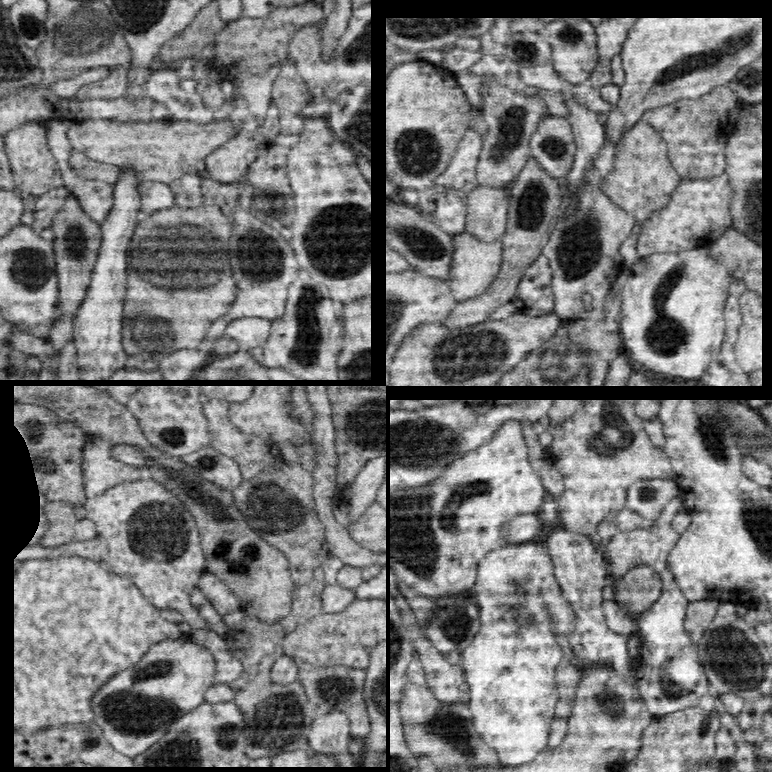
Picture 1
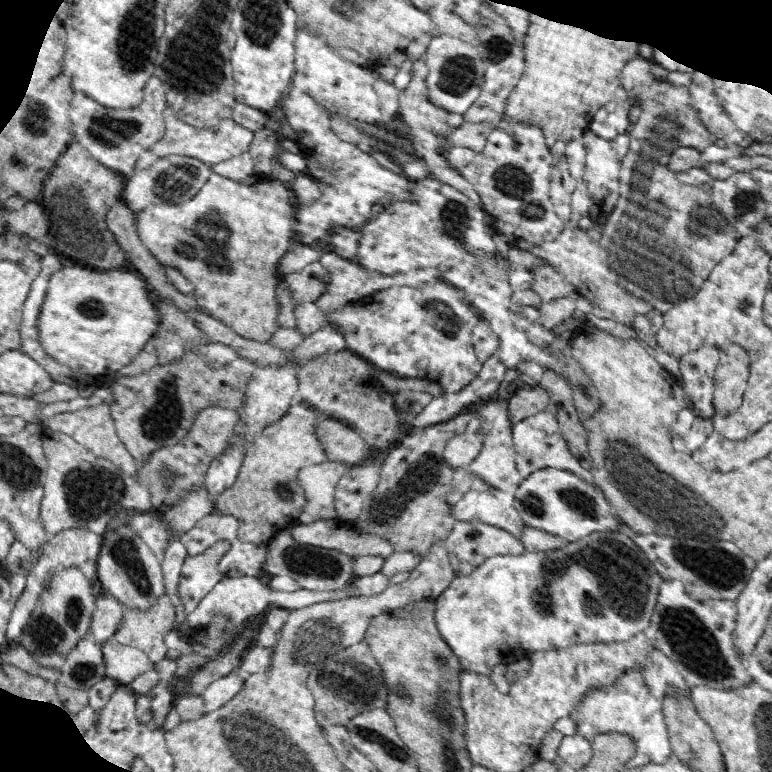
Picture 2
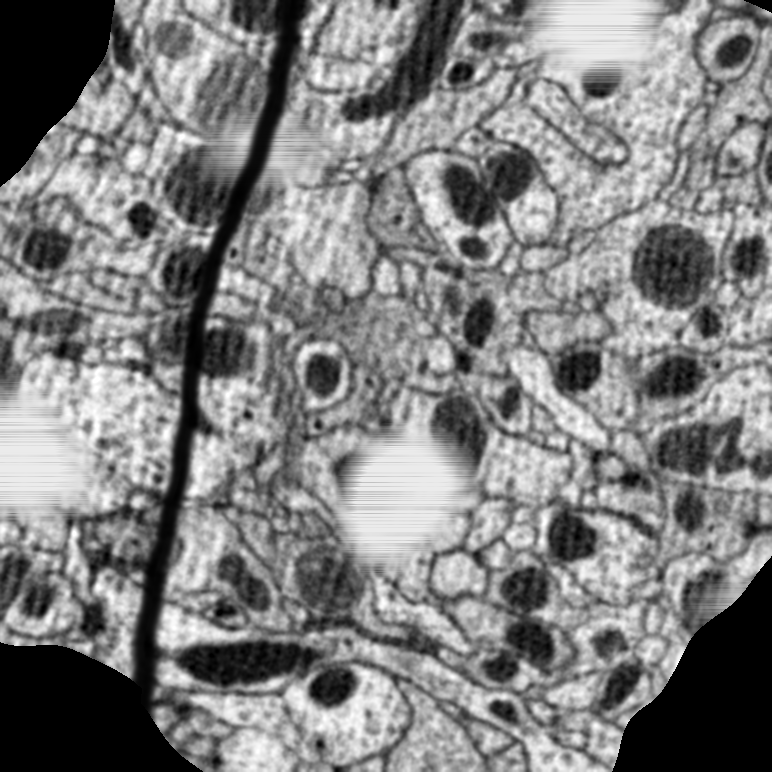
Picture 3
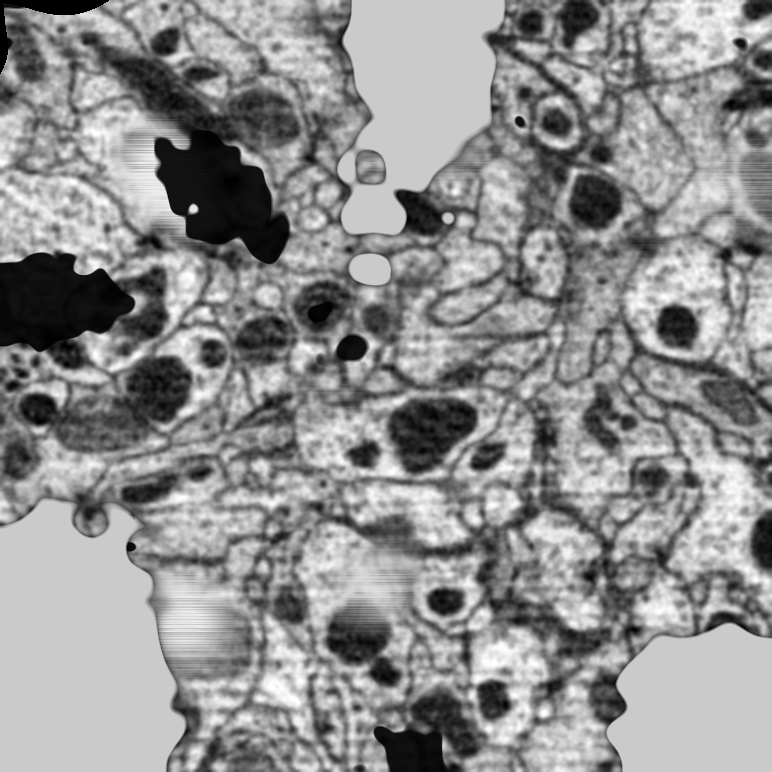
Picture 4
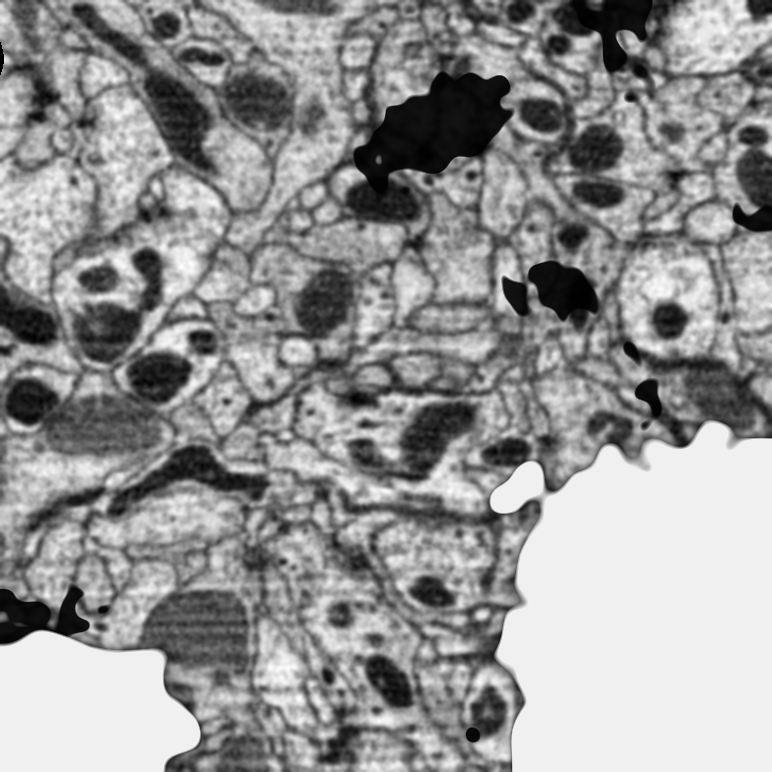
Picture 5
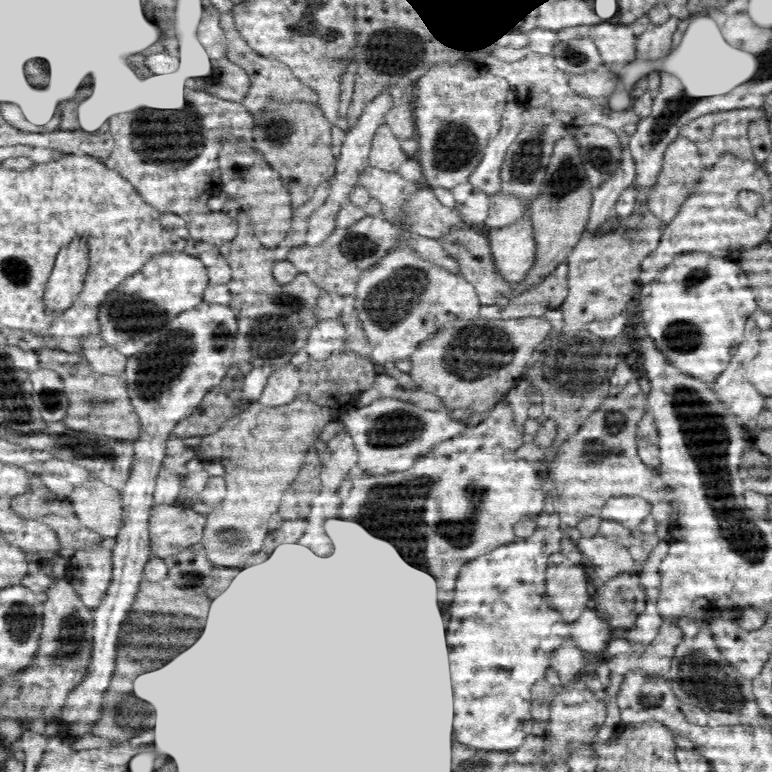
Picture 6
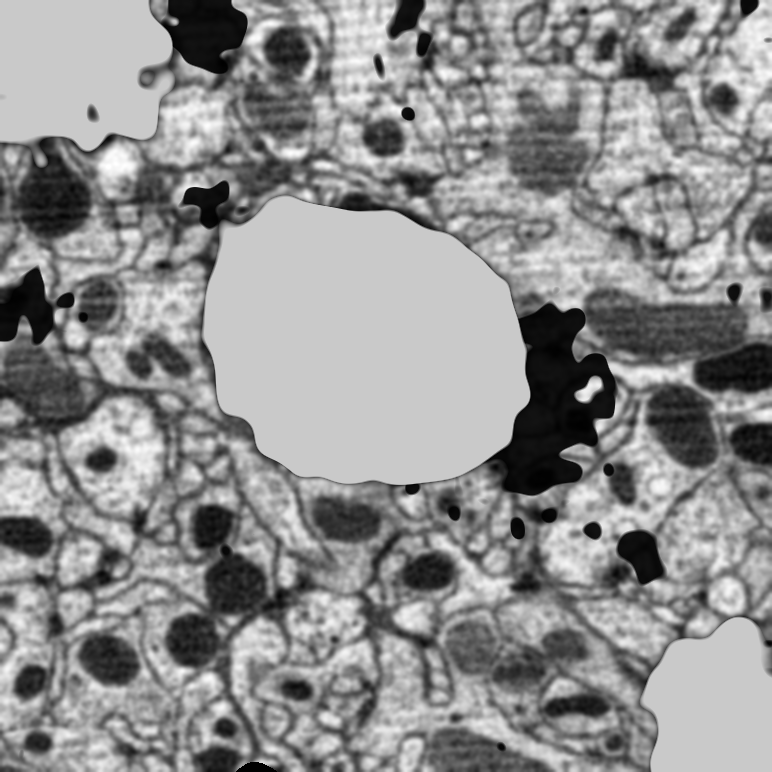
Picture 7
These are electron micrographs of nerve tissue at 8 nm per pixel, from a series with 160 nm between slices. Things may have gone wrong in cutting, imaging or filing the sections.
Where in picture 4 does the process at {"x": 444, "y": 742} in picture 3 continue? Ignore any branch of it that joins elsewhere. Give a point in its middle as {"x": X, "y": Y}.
{"x": 707, "y": 194}

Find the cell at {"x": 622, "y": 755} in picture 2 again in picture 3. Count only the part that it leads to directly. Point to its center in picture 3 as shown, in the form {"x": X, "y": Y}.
{"x": 744, "y": 189}

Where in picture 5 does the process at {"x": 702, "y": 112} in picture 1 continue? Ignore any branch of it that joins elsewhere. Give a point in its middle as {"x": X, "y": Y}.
{"x": 677, "y": 125}

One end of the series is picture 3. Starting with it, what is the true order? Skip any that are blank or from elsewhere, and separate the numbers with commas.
3, 6, 1, 4, 5, 2, 7

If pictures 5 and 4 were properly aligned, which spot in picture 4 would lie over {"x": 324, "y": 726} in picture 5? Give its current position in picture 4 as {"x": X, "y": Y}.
{"x": 334, "y": 725}

